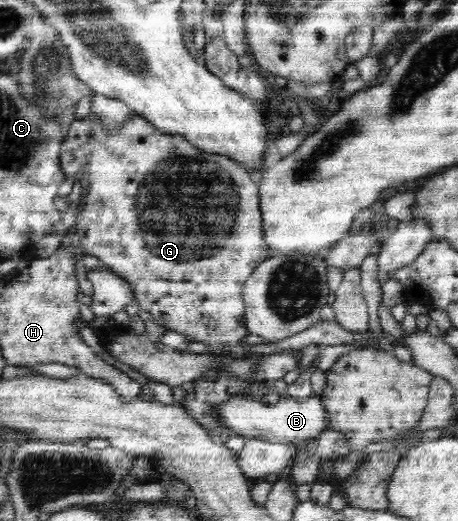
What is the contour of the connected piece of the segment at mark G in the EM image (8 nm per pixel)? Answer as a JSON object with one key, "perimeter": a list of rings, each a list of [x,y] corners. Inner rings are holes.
{"perimeter":[[[93,114],[87,118],[75,120],[71,125],[68,135],[63,139],[60,147],[60,165],[65,171],[65,178],[69,179],[73,173],[77,173],[78,176],[84,176],[88,180],[87,202],[80,207],[82,214],[77,217],[75,226],[77,236],[81,240],[81,248],[86,254],[99,258],[104,269],[111,270],[131,284],[135,303],[139,305],[140,309],[149,311],[157,324],[185,335],[192,343],[201,342],[209,345],[211,351],[206,353],[209,356],[251,358],[253,364],[256,364],[258,359],[264,356],[251,355],[246,352],[251,345],[247,345],[245,342],[245,337],[249,335],[249,332],[247,332],[244,320],[245,304],[242,294],[244,281],[262,261],[269,257],[263,235],[258,180],[252,177],[247,168],[230,157],[209,153],[191,145],[185,136],[162,133],[142,116],[132,115],[119,132],[109,132]]]}

